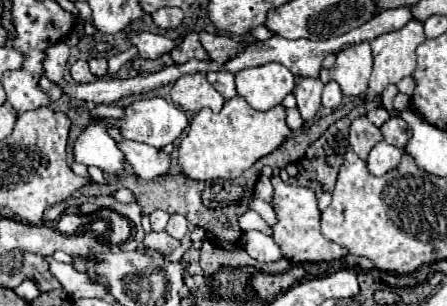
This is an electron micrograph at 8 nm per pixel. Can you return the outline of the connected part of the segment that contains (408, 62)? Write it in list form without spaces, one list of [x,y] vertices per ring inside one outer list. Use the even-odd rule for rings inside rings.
[[[415,18],[401,30],[377,36],[371,42],[375,62],[369,88],[381,94],[387,84],[397,84],[403,76],[411,76],[415,70],[415,48],[423,40],[423,24]]]

